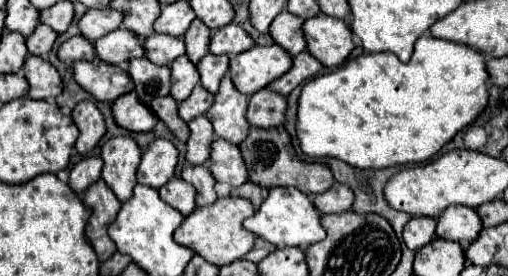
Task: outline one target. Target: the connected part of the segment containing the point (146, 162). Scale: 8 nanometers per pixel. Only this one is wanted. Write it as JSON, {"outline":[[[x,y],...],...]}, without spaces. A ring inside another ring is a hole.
{"outline":[[[155,140],[143,152],[137,180],[139,184],[147,184],[153,188],[161,188],[175,174],[175,166],[179,162],[179,150],[171,140]]]}

